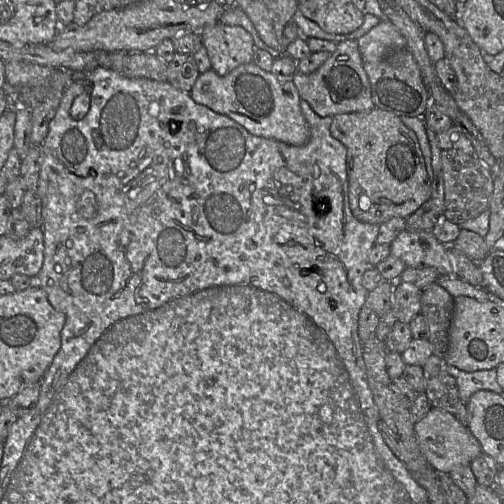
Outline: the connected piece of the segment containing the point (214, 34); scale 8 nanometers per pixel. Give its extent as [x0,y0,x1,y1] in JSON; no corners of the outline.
[200,22,254,76]

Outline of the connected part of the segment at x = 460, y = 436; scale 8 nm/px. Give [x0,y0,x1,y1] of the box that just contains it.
[414,408,483,473]

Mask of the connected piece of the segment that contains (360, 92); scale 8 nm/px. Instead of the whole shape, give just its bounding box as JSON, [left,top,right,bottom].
[291,40,375,117]

